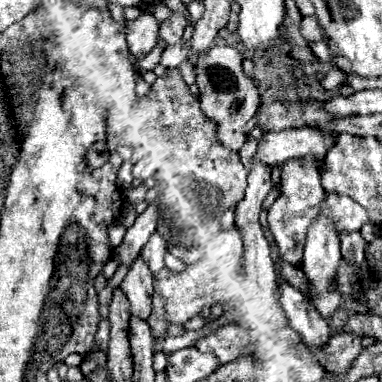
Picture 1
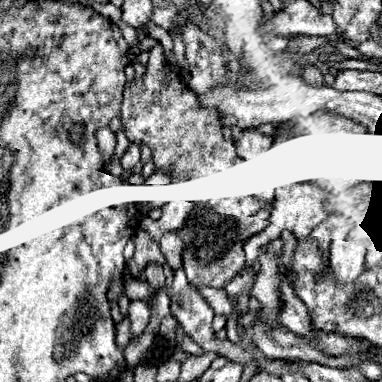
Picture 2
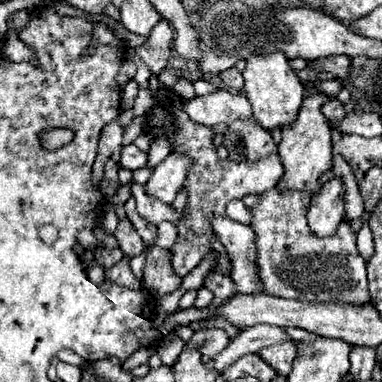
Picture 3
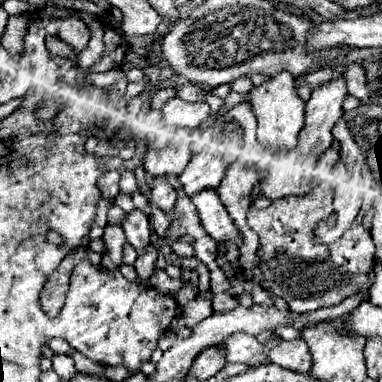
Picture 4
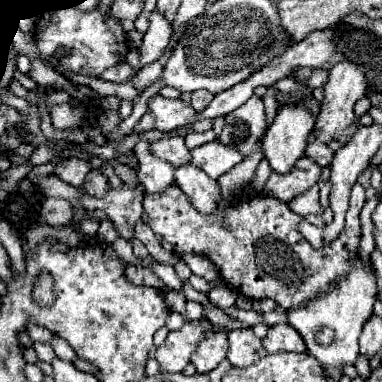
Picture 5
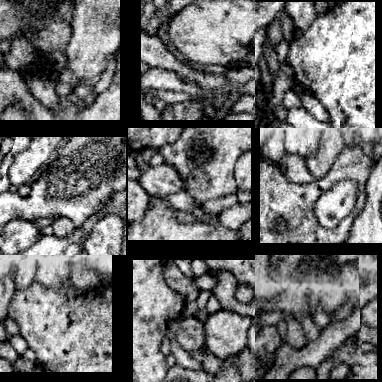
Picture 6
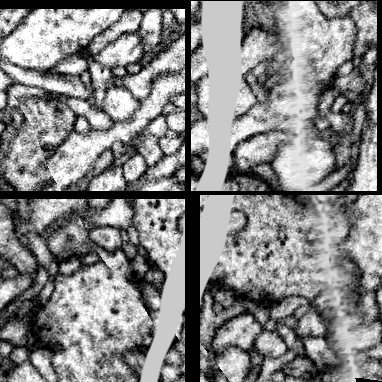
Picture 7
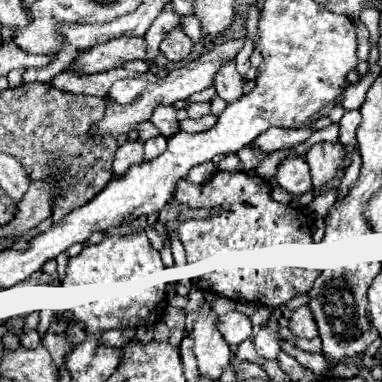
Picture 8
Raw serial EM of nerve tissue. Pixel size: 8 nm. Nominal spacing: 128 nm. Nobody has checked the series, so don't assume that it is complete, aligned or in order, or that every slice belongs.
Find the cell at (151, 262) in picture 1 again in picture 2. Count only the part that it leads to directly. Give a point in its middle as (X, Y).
(172, 246)

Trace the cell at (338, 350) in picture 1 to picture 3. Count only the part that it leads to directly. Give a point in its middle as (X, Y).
(250, 341)

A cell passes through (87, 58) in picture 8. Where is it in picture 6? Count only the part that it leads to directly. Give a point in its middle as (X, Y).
(41, 148)

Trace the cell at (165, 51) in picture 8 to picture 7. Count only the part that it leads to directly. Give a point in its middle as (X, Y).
(150, 28)

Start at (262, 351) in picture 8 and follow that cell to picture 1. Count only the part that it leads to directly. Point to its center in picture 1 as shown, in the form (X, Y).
(187, 366)

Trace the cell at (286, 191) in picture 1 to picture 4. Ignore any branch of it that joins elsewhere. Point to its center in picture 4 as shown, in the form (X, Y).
(325, 107)

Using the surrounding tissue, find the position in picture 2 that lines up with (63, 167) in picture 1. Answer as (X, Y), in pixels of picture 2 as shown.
(50, 147)

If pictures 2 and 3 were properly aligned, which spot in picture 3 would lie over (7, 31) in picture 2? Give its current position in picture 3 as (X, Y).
(8, 35)

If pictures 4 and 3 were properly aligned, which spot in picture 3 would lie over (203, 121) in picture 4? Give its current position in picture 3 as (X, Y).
(202, 118)

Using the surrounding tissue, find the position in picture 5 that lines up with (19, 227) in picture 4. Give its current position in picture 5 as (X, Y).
(12, 224)

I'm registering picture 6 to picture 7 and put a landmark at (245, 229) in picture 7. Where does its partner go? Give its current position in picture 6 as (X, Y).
(94, 333)

